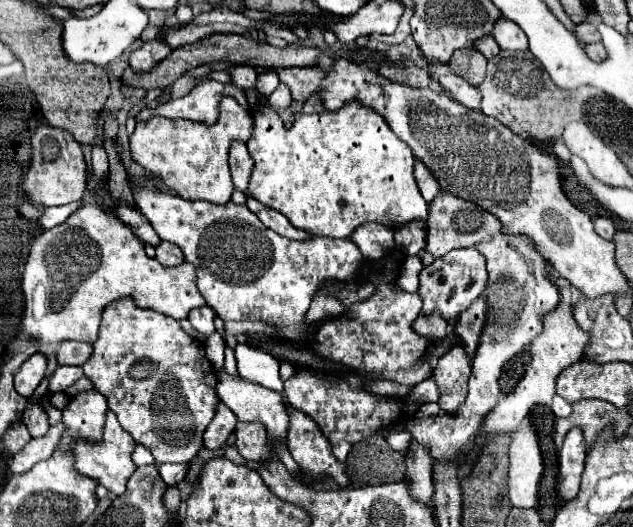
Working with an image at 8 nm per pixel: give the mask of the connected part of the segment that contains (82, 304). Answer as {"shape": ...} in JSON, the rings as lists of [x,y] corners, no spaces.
{"shape":[[[85,200],[77,212],[73,212],[63,224],[45,230],[35,236],[31,242],[31,252],[23,272],[23,294],[25,294],[25,314],[23,314],[23,336],[19,344],[37,340],[39,344],[63,342],[63,340],[81,340],[93,344],[97,338],[101,312],[109,302],[131,298],[139,308],[151,308],[175,320],[187,318],[189,310],[203,306],[205,298],[195,286],[195,268],[189,262],[183,262],[173,268],[161,266],[155,258],[145,254],[145,246],[133,236],[131,228],[115,220],[111,214],[105,214],[97,208],[95,202]]]}

